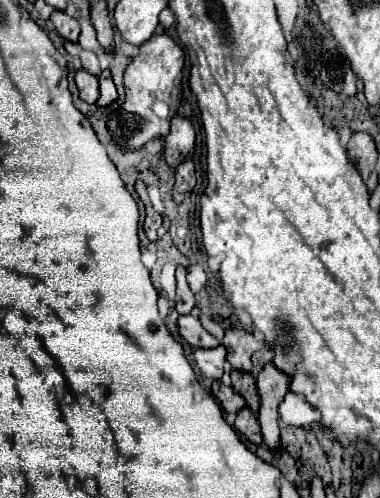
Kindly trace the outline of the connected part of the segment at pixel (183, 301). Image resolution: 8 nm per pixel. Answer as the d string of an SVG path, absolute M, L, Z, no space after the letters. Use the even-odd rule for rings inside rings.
M177 267L177 295L175 295L175 309L181 315L189 315L195 307L195 295L191 293L187 279L185 279L185 267Z

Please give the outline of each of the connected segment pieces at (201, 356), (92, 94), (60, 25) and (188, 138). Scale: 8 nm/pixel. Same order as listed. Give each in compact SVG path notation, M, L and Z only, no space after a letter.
M223 345L213 347L213 349L195 349L195 361L201 375L211 377L211 379L221 379L223 365L227 361L225 357L227 357L227 351Z
M77 71L75 73L75 83L79 87L79 95L85 103L89 105L95 105L97 99L99 99L99 81L95 75L89 75L87 71Z
M53 11L51 21L55 23L55 29L57 29L57 33L59 33L63 39L73 41L73 43L77 41L81 27L79 27L79 23L77 23L73 17L69 17L69 15L63 13L63 11Z
M175 115L171 119L171 131L165 137L165 161L171 167L177 167L195 145L195 129L191 119Z

